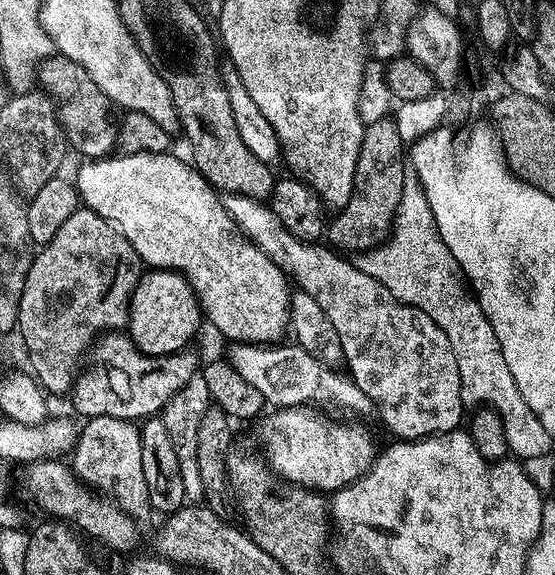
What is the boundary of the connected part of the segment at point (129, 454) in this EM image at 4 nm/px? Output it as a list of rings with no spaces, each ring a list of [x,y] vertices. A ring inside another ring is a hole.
[[[110,416],[88,417],[80,425],[71,458],[73,471],[90,488],[112,498],[122,510],[134,517],[150,515],[147,482],[143,482],[141,429],[134,421]]]

